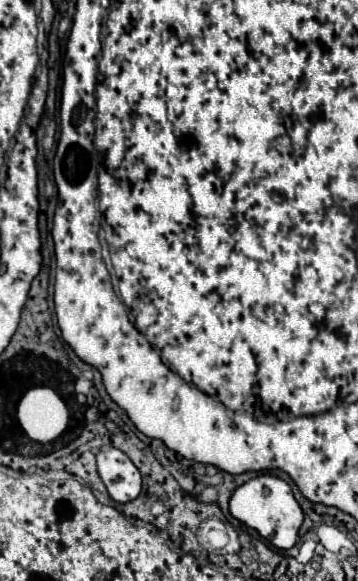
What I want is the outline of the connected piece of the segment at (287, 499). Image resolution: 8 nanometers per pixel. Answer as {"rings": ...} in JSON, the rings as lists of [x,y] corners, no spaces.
{"rings":[[[258,475],[240,485],[230,497],[230,513],[238,521],[256,529],[264,539],[274,539],[278,549],[290,549],[298,541],[298,529],[302,525],[302,509],[292,495],[290,485],[274,475]]]}

